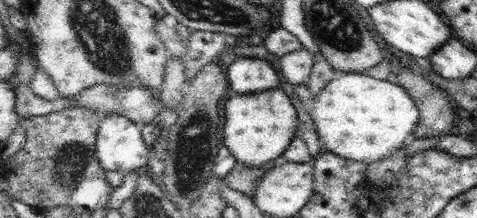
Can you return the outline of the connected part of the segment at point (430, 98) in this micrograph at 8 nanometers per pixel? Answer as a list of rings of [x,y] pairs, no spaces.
[[[405,68],[393,83],[403,87],[419,109],[419,122],[413,133],[416,138],[439,138],[451,135],[453,122],[459,111],[445,98],[445,94],[429,80]]]

